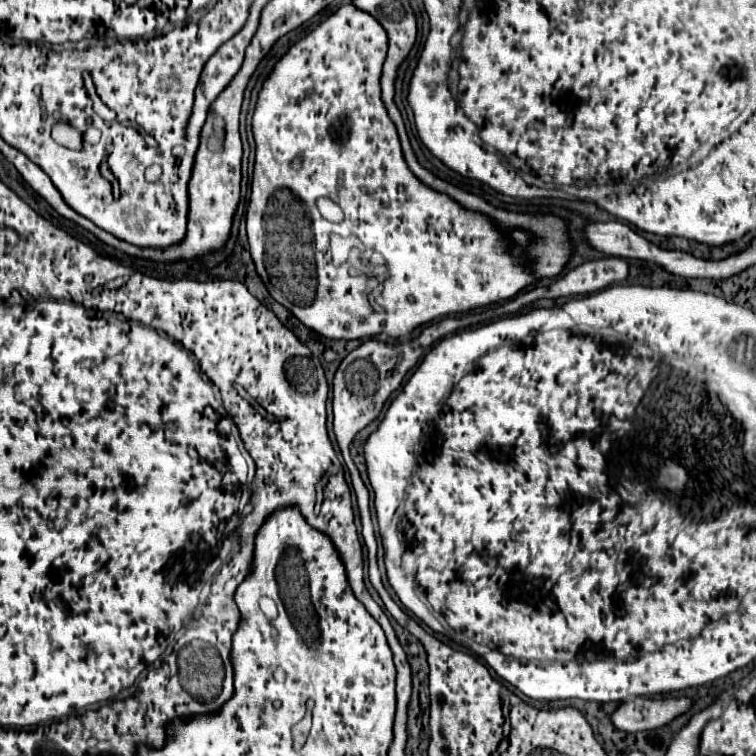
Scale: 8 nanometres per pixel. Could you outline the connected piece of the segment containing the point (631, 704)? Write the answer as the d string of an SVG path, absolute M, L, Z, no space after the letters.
M636 697L636 699L622 701L618 709L610 715L610 721L616 729L626 733L658 729L670 723L674 717L682 715L690 705L692 701L688 697L666 699L666 701Z

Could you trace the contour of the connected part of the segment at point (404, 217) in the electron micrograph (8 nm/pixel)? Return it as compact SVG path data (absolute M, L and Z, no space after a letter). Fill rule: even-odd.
M342 5L334 15L330 15L326 21L322 21L312 33L308 33L304 39L300 39L296 45L292 45L280 57L280 61L272 67L270 75L262 83L262 89L260 89L258 101L256 101L256 109L254 109L254 117L252 117L252 133L254 133L254 141L256 141L256 163L254 163L254 175L252 175L250 203L246 209L246 231L248 231L250 253L256 263L256 271L262 277L262 281L266 283L270 295L278 303L282 303L288 311L292 311L306 327L318 331L320 335L324 335L328 339L360 339L360 337L374 337L380 333L386 333L388 337L410 335L420 323L428 323L438 317L446 317L452 313L466 313L470 309L478 309L484 305L512 299L520 291L524 291L528 285L532 285L536 279L534 275L530 275L528 267L522 267L526 263L514 263L514 257L510 255L510 243L500 237L498 229L490 223L488 217L478 215L468 209L462 209L456 201L448 199L448 195L432 191L430 187L420 183L420 179L416 179L412 175L412 171L408 169L408 165L402 157L396 127L390 121L386 107L380 99L380 73L382 73L386 49L388 49L388 37L386 37L386 31L382 29L382 25L378 25L378 21L372 19L372 15L356 9L354 5ZM294 159L300 159L300 169L292 169ZM320 197L328 197L340 205L340 209L344 211L342 223L330 223L320 215L320 211L316 207L316 199L320 199ZM334 231L344 237L350 233L356 233L360 239L360 247L354 247L350 251L350 259L344 261L342 265L334 265L332 257L330 257L330 233L334 233ZM302 243L306 243L306 247L308 247L306 249L308 265L286 265L286 257L296 257L296 263L298 263L298 253L302 253L302 249L298 251L298 247L302 247ZM368 251L376 251L386 259L386 263L388 263L386 269L390 271L388 279L382 281L384 267L380 267L380 265L374 267L370 263Z

